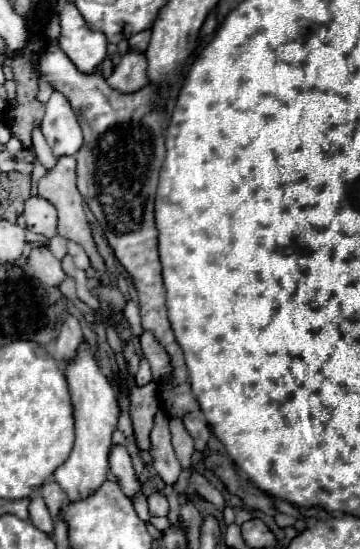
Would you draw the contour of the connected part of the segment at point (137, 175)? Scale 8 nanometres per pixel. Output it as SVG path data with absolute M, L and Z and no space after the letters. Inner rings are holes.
M51 42L41 52L41 56L37 58L37 70L41 82L49 82L53 90L61 92L69 100L75 114L79 114L85 142L75 156L77 188L97 222L103 226L107 242L113 248L117 260L131 274L139 296L143 330L153 332L157 342L167 350L171 358L169 380L157 382L159 408L167 414L167 418L179 418L195 442L207 442L211 432L187 384L183 352L173 336L165 308L165 288L157 254L157 228L153 220L159 168L165 158L165 142L161 134L161 122L165 114L153 110L155 92L151 86L145 86L135 94L115 92L107 86L103 76L81 74L75 64L71 64L67 54L57 46L57 42ZM121 230L129 232L121 234Z

